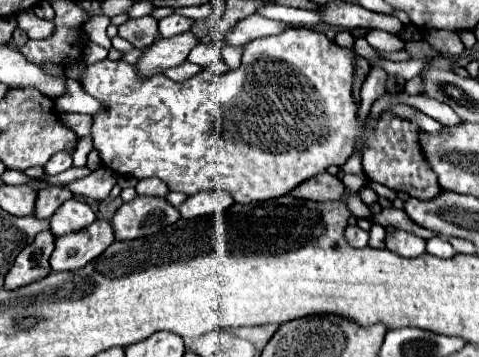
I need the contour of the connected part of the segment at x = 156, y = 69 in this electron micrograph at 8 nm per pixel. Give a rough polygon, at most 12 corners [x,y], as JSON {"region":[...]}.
{"region":[[187,31],[157,39],[137,63],[143,77],[181,65],[199,43]]}

